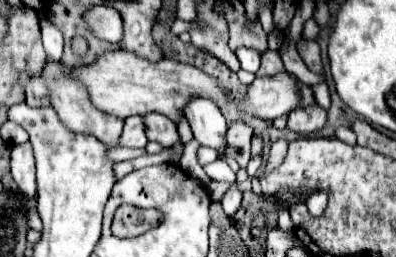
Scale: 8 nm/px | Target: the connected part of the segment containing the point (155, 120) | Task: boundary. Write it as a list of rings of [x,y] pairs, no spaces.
[[[149,112],[143,118],[145,118],[145,132],[149,140],[155,140],[165,148],[171,148],[175,142],[179,142],[177,126],[169,118],[157,112]]]

